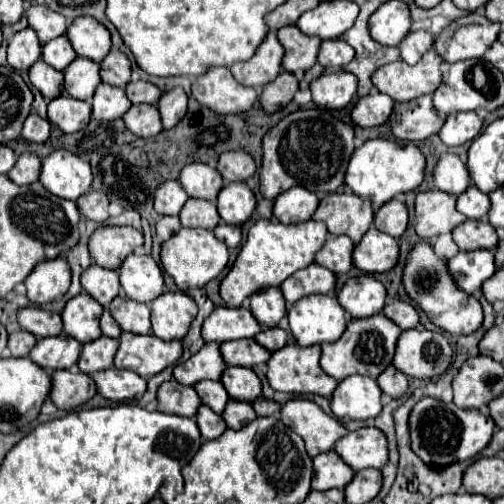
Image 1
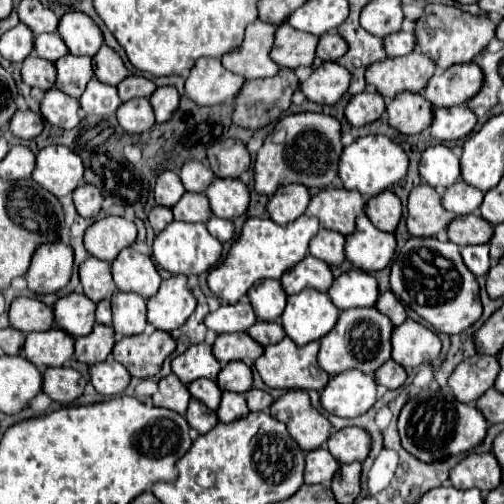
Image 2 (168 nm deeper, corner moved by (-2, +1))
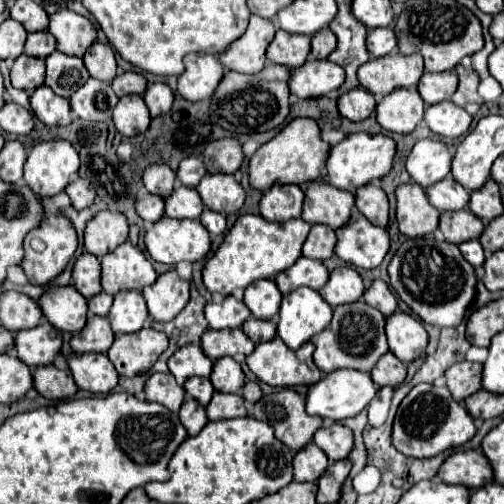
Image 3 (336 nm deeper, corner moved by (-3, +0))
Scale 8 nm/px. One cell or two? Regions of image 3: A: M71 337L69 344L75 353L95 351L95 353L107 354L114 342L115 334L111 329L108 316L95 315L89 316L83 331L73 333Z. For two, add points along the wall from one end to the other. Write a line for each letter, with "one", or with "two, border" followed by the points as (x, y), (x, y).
A: one

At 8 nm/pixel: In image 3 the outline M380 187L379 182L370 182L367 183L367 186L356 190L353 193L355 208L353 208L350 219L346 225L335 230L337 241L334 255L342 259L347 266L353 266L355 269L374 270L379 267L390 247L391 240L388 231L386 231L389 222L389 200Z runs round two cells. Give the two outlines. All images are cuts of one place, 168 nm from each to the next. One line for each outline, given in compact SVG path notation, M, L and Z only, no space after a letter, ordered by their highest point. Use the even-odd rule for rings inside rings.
M370 182L356 190L353 193L355 209L373 225L386 228L389 222L389 200L380 187L379 182Z
M353 208L346 225L337 228L334 255L355 269L374 270L380 266L390 247L390 236Z

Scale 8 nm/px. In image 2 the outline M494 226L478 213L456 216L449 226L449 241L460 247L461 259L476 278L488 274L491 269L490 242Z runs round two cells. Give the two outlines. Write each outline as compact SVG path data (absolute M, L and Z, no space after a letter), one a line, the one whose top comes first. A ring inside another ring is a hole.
M478 213L456 216L449 226L449 241L456 246L488 244L494 234L494 226Z
M488 244L462 246L460 254L464 264L476 278L486 276L492 267Z

